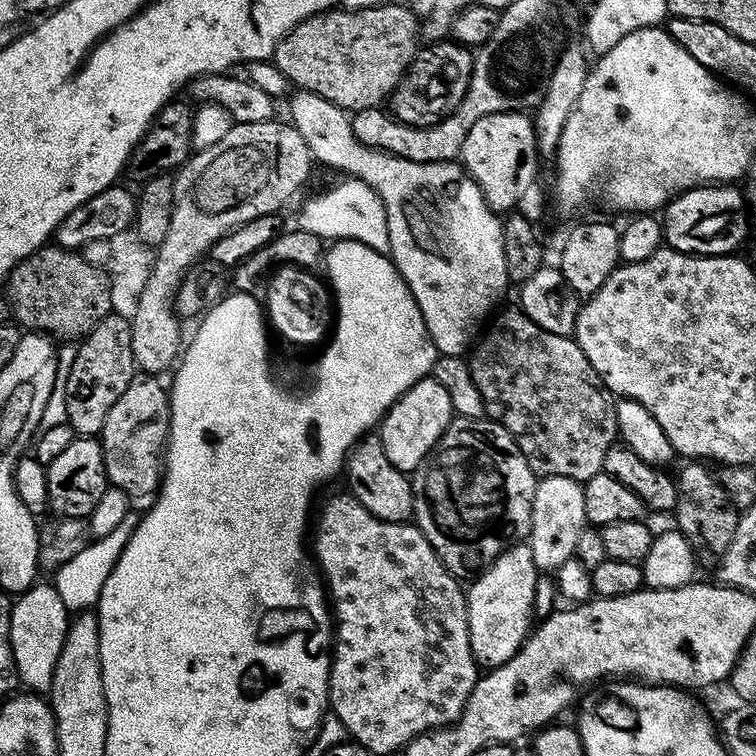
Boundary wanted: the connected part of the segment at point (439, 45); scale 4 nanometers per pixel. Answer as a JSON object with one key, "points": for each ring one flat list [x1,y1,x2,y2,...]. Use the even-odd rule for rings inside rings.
{"points":[[451,38,428,42,417,51,416,59,398,82,390,97,391,115,415,128,442,122,462,102,472,77,474,52],[425,47,425,48,424,48]]}

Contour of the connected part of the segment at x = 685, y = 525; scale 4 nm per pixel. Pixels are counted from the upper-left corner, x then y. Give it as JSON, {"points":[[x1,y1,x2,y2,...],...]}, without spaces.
{"points":[[700,462,685,463,685,468,678,475,676,485,676,516,675,527,692,544,692,551,696,553,697,561,715,561,723,557,725,550,734,538,734,530,738,519,737,509,720,485,719,479,707,472,705,465]]}

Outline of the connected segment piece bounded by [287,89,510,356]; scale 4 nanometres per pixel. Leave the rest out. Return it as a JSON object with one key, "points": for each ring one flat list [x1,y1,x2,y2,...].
{"points":[[297,89,288,102,289,121,305,139,313,159,319,165,322,163,344,172,340,174,363,181,379,194,386,210,390,259,406,282,410,294,414,294,418,310,422,310,432,345,439,355,464,356,477,339,482,325,489,319,488,311,499,302,500,295,510,288,506,274,506,254,502,246,502,220,486,203,481,188,474,183,461,163,414,163,401,156,366,146,354,134,347,111,320,95]]}

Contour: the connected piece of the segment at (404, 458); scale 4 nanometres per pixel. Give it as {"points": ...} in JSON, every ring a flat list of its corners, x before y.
{"points":[[431,378,419,380,392,403,378,425,378,435,382,450,386,450,386,458,390,458,390,462,394,462,394,466,398,466,398,470,405,474,415,472,428,453,435,449,441,434,453,419,452,403,446,395,446,389]]}

